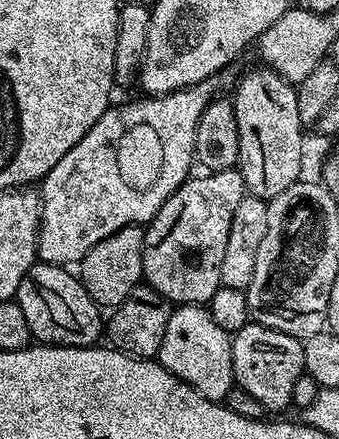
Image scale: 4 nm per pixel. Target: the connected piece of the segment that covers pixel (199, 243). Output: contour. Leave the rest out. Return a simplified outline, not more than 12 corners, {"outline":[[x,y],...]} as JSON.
{"outline":[[240,168],[190,176],[144,226],[143,277],[177,305],[222,285]]}

